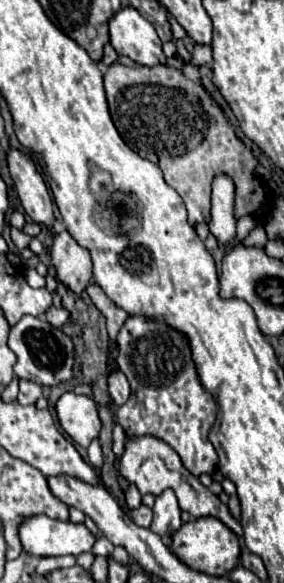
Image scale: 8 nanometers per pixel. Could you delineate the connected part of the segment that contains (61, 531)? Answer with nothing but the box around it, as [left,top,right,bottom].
[18,514,96,558]

